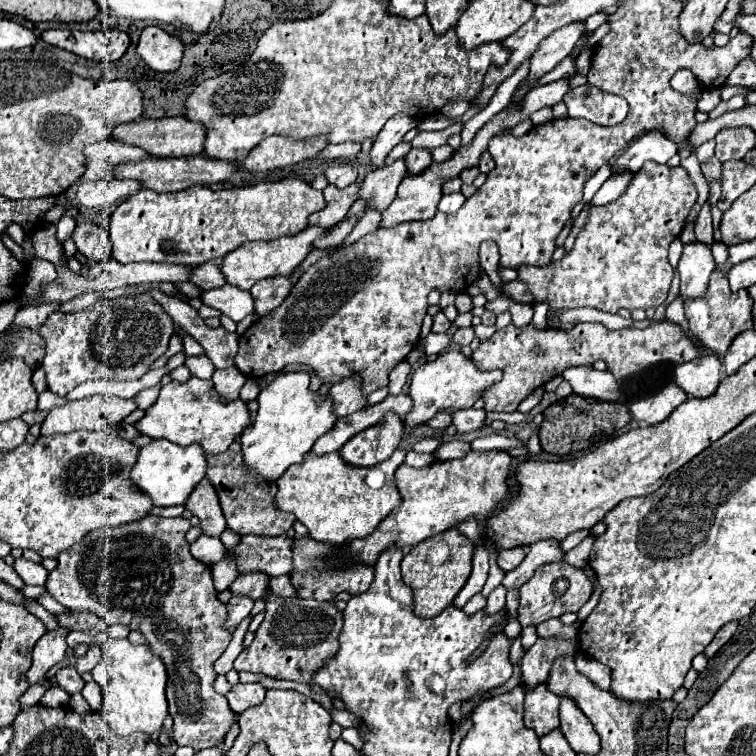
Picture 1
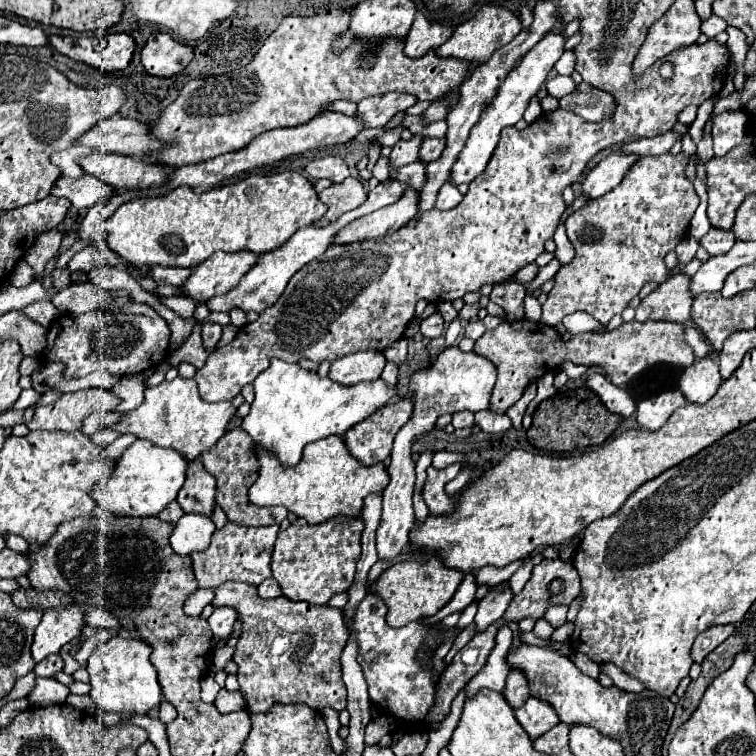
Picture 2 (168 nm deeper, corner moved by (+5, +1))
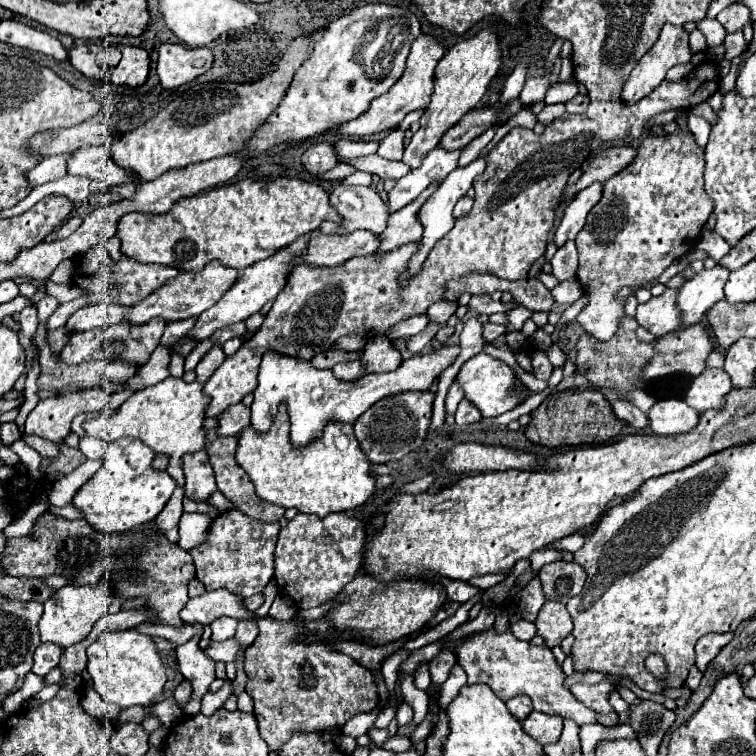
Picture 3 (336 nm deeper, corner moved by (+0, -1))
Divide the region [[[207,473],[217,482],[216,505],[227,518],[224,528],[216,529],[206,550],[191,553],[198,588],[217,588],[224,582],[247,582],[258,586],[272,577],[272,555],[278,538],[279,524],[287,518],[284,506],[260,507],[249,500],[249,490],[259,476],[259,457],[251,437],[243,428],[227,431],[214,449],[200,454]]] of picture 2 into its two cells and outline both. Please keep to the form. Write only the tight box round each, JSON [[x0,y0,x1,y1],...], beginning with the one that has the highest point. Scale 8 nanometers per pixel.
[[200,428,289,527],[190,521,279,588]]

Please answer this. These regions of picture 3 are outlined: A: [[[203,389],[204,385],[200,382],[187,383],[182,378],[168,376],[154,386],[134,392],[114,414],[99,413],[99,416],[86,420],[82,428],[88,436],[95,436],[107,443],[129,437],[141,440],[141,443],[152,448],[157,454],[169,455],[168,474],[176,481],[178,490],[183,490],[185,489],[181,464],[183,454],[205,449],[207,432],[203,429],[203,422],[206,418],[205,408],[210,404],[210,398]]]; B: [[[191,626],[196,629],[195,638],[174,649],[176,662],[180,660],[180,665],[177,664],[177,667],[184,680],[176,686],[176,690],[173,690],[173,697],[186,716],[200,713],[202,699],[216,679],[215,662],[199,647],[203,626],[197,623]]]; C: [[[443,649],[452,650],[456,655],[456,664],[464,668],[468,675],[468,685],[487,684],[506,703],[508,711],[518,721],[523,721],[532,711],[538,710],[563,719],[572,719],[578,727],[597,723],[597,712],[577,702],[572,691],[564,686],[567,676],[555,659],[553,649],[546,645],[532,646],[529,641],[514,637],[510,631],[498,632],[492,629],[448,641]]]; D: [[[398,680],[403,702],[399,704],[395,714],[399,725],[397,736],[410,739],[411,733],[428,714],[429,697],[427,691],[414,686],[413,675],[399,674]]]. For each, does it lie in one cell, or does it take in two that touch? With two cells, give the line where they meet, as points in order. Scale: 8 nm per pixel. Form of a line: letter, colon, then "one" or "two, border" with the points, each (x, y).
A: one
B: two, border (184, 678), (190, 681), (192, 690), (187, 702), (181, 707)
C: two, border (505, 702), (511, 697), (525, 694), (530, 699), (530, 704), (534, 709)
D: two, border (403, 702), (405, 701), (411, 707), (413, 713), (411, 719), (405, 725), (399, 726)

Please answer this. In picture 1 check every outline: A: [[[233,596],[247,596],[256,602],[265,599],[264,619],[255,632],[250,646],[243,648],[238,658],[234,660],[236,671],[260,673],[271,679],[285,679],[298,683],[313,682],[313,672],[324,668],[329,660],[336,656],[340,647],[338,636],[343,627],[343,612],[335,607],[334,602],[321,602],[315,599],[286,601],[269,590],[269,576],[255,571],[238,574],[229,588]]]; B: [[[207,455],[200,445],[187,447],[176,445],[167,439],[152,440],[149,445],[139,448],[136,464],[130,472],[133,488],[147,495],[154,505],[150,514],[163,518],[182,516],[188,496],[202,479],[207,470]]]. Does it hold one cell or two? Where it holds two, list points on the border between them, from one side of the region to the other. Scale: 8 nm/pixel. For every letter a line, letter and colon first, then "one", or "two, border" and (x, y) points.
A: one
B: two, border (183, 505), (168, 506), (154, 506)

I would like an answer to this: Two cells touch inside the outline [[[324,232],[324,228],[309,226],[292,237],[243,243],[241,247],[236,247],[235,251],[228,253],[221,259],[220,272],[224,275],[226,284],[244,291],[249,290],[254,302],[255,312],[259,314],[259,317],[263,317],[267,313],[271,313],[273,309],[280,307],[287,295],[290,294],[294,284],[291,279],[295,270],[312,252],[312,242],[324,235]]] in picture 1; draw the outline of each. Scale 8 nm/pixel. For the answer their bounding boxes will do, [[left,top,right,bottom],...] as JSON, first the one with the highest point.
[[220,226,325,291],[249,273,294,317]]

